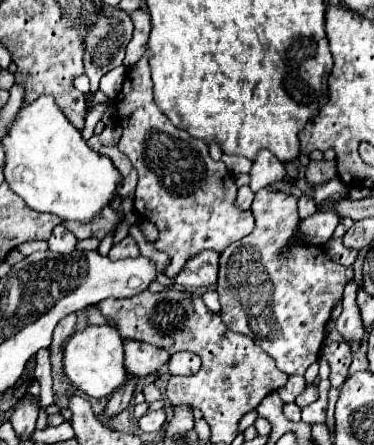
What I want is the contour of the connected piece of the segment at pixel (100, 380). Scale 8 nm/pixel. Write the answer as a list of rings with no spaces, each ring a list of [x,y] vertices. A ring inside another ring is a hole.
[[[88,325],[76,331],[64,347],[64,375],[68,383],[90,397],[110,397],[128,379],[124,367],[124,339],[120,333],[108,325]]]

